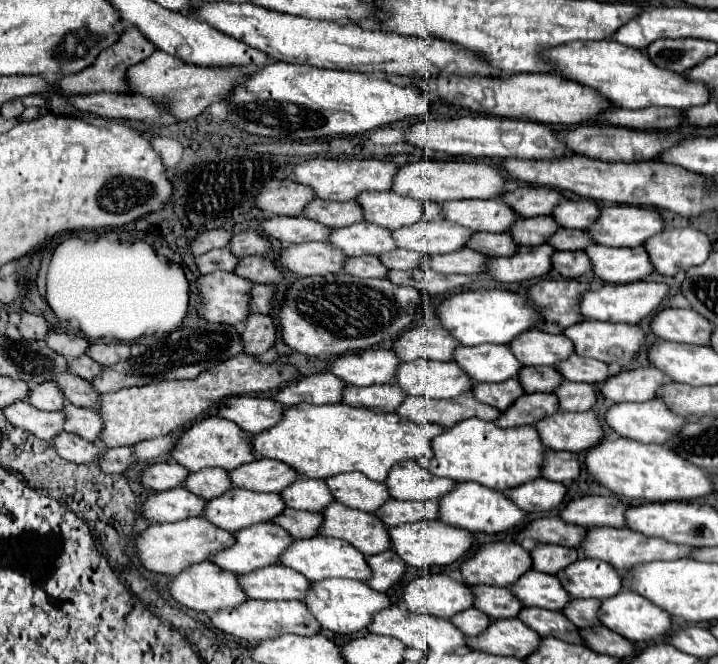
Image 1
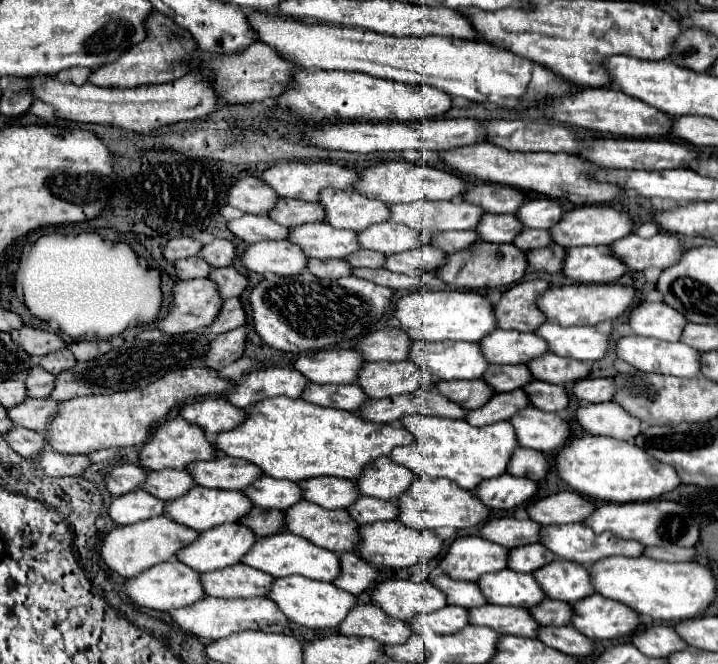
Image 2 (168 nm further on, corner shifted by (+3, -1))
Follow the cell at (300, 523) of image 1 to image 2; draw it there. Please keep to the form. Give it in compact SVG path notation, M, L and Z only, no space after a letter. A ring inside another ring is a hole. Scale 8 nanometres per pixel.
M253 507L245 519L239 523L245 523L245 527L251 527L255 531L255 537L263 535L275 535L283 529L283 511L265 511L259 507Z

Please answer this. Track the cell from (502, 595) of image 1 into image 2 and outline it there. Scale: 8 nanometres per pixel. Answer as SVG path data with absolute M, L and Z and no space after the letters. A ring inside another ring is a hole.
M441 575L435 579L427 577L427 581L433 587L439 587L439 591L443 591L443 595L447 595L449 605L459 605L459 607L469 609L469 607L479 607L479 605L487 603L475 583L457 581L457 579L451 579L447 575Z

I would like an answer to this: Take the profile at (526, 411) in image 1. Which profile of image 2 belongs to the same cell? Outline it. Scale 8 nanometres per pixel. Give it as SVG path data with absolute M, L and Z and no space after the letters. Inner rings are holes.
M521 389L511 391L511 393L495 393L495 399L491 399L487 407L479 407L479 411L467 411L465 421L477 427L497 423L497 421L507 421L519 409L527 407L527 403L529 403L527 395Z

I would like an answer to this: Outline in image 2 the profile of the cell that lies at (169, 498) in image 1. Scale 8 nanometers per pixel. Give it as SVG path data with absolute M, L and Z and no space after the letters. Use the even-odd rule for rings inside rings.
M137 489L127 495L113 497L111 505L107 507L107 515L119 525L129 525L129 523L145 521L149 517L163 515L163 505L165 501Z

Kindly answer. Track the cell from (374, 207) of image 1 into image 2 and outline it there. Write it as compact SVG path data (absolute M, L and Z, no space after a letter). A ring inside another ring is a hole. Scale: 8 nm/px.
M325 189L323 193L319 193L319 205L325 209L325 223L329 223L331 227L337 229L353 229L353 231L363 231L373 223L381 223L389 219L389 209L387 203L375 201L375 199L367 199L363 195L359 195L353 189Z

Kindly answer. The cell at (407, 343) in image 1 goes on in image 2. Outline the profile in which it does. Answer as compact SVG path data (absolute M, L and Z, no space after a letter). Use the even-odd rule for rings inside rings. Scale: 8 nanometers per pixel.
M385 327L365 335L357 349L365 361L403 361L409 355L411 339L401 329Z

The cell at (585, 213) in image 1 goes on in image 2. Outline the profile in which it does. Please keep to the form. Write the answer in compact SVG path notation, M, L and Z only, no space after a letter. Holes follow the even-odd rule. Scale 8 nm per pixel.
M529 199L529 201L523 201L523 207L519 207L515 217L525 227L547 229L547 227L553 227L563 217L563 211L565 209L557 201L551 201L551 199Z

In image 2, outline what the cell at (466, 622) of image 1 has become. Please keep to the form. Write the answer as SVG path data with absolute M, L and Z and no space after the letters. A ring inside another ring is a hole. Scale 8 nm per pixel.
M447 605L435 613L423 613L423 615L417 615L415 619L411 619L411 629L415 633L423 633L423 627L429 625L435 633L455 633L455 631L461 631L465 625L469 623L467 619L467 609L463 607L455 607L455 605Z

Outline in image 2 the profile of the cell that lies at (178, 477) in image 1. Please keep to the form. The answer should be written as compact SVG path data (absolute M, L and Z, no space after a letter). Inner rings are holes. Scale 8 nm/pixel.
M113 465L105 473L103 483L111 495L125 495L129 491L135 491L145 477L147 471L139 465Z

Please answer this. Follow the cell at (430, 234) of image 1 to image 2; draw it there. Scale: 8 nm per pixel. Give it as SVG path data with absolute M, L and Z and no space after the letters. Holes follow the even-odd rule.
M375 223L367 227L367 231L357 233L359 247L369 251L379 251L385 255L403 253L409 249L415 249L421 243L421 235L411 229L397 223Z

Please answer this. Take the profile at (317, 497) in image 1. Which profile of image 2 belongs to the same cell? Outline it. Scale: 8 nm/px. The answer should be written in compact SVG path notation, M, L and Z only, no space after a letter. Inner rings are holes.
M261 475L261 479L253 481L243 495L255 505L263 509L279 509L285 511L297 501L301 501L301 487L291 481L281 479L267 479L267 475Z

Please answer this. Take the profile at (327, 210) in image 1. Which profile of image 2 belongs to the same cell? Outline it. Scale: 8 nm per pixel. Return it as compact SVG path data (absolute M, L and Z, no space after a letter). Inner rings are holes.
M279 199L279 203L275 203L275 207L267 215L271 217L271 221L283 227L295 227L325 219L325 213L319 203L307 203L299 199Z

